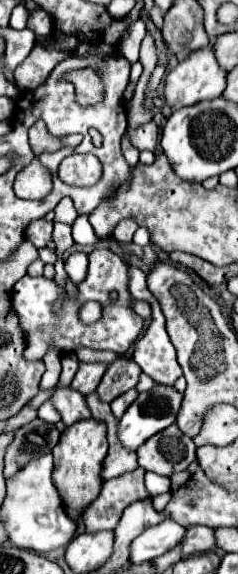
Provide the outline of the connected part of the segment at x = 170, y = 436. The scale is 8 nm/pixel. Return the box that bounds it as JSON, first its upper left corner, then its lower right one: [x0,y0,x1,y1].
[138,424,196,476]

